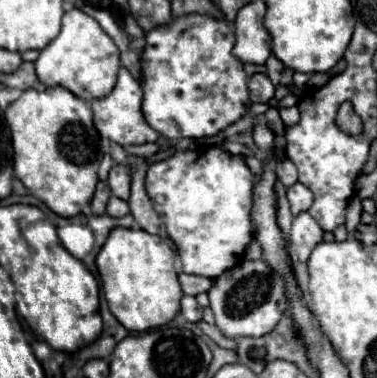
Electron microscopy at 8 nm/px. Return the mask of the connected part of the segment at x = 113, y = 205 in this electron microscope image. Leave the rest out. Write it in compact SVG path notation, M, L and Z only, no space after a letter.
M111 197L109 199L109 203L107 203L107 215L111 215L111 217L123 217L127 213L129 213L127 201L117 199L117 197Z

